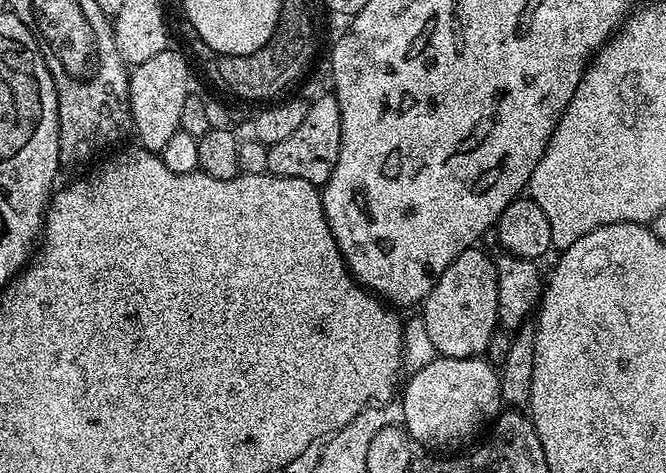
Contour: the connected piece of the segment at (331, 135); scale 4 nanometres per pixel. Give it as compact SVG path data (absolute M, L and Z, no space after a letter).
M335 95L320 96L308 105L302 126L282 142L271 145L268 150L268 172L273 176L306 178L306 182L322 186L330 178L338 162L338 150L342 138L342 114Z

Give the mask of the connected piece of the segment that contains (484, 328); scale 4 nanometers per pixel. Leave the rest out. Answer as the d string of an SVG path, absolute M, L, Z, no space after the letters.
M469 246L465 252L458 254L450 266L438 278L438 282L430 290L430 294L422 302L422 319L426 326L426 334L430 334L430 342L434 342L434 350L442 356L450 358L483 357L490 345L490 338L498 329L498 278L496 277L496 261L488 257L480 246Z

